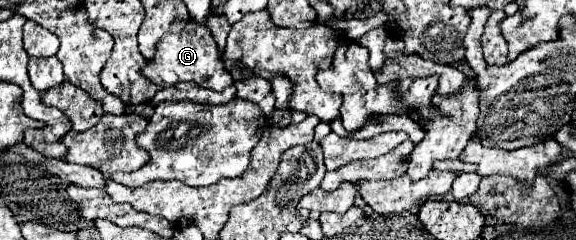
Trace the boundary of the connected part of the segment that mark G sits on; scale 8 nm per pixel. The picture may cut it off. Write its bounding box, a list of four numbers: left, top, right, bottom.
[141,22,233,92]

